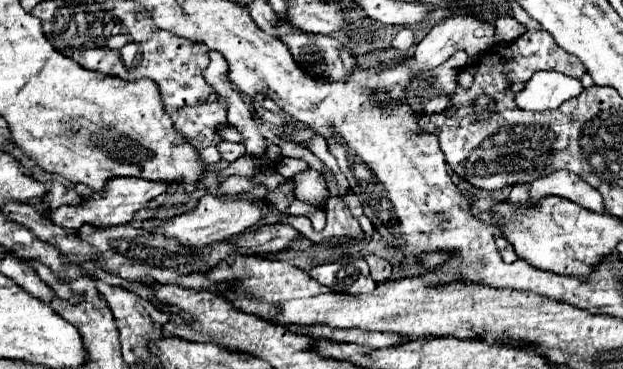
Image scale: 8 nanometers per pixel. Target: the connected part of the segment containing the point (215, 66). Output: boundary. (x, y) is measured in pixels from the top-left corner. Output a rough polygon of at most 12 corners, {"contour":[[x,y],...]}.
{"contour":[[217,51],[209,53],[203,71],[215,93],[227,99],[233,87],[227,79],[227,63]]}

